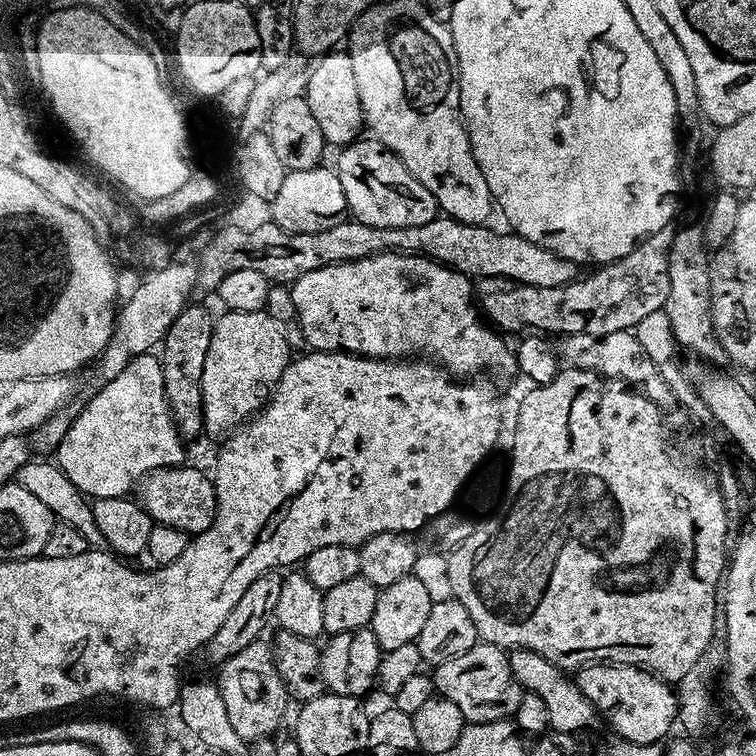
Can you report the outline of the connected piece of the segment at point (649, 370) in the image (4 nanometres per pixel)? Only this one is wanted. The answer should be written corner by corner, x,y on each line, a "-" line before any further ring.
635,331
605,336
560,336
557,341
557,344
554,344
555,351
567,367
590,370
599,376
621,380
625,386
640,392
661,410
677,407
674,390
666,386
666,378
662,378
658,366
654,366
654,362
650,362
650,354
642,350
642,342
638,342

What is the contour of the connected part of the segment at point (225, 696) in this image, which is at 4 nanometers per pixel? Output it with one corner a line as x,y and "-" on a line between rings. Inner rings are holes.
257,642
238,650
230,659
219,665
218,687
222,702
226,702
226,714
238,738
249,742
272,736
275,728
284,720
284,711
290,705
288,688
276,669
276,659
267,643

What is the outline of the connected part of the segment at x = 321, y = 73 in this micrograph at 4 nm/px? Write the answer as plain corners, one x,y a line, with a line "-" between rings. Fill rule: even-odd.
347,51
325,52
313,64
316,65
308,76
308,93
306,93
310,114
318,118
318,126
322,126
322,134
329,145
343,146
355,143
361,139
366,125
362,98
358,98
358,81
354,79
354,66
350,66

